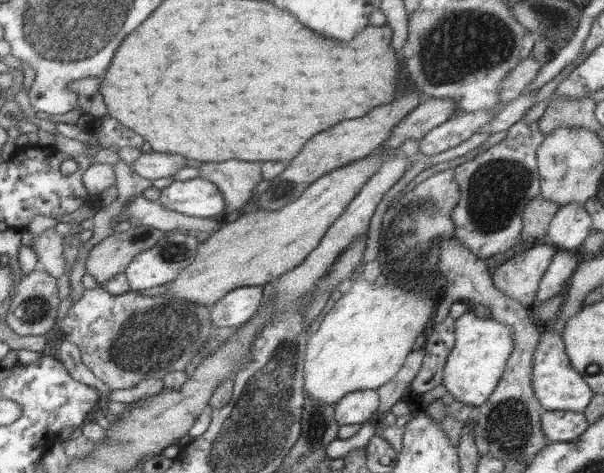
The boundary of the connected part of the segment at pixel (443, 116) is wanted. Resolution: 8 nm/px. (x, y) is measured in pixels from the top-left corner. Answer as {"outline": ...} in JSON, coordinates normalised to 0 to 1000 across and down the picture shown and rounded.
{"outline":[[[714,207],[687,224],[647,275],[646,288],[624,319],[588,338],[583,347],[543,362],[517,383],[497,414],[455,446],[404,448],[387,467],[364,480],[328,516],[320,552],[290,590],[280,594],[280,622],[305,638],[349,647],[377,615],[394,607],[435,605],[495,560],[525,522],[541,482],[570,448],[608,381],[639,340],[664,326],[661,311],[671,294],[697,294],[715,268],[737,260],[757,239],[758,214],[750,207]]]}

